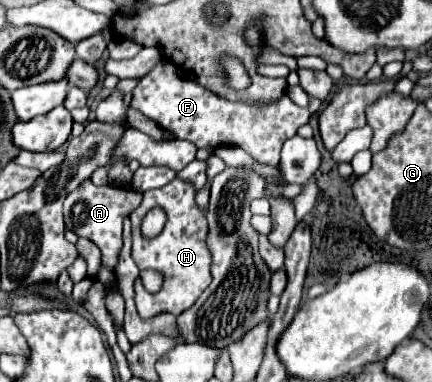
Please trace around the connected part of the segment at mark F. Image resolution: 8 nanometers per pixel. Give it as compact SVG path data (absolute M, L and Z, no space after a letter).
M161 60L155 68L151 68L145 76L137 78L137 86L133 90L131 108L139 110L147 118L155 120L163 130L171 132L177 140L187 140L197 148L223 148L223 146L239 146L249 152L255 160L267 162L271 166L279 164L279 152L287 138L293 138L297 130L309 122L311 112L307 108L299 108L287 94L279 100L271 102L231 102L221 98L201 86L195 80L183 78L179 68Z

